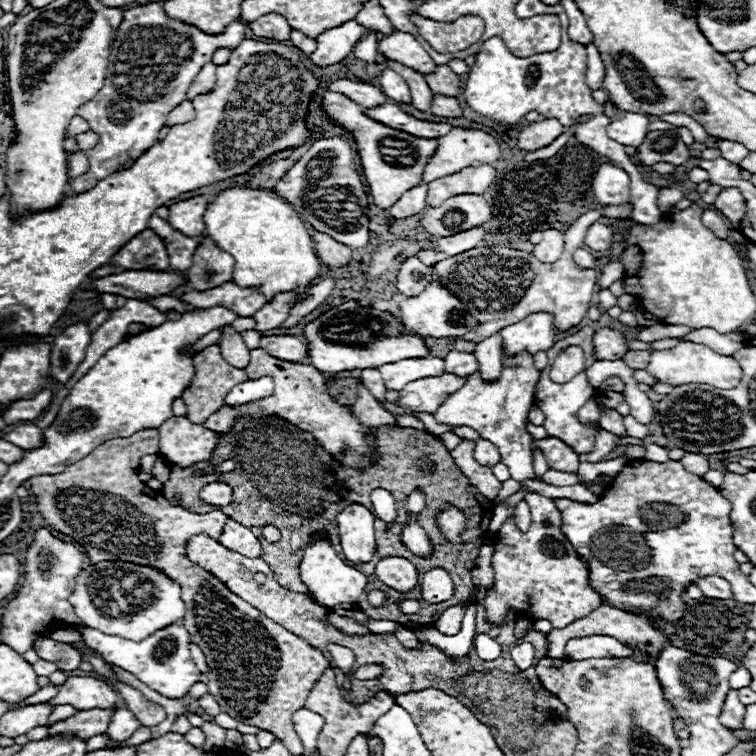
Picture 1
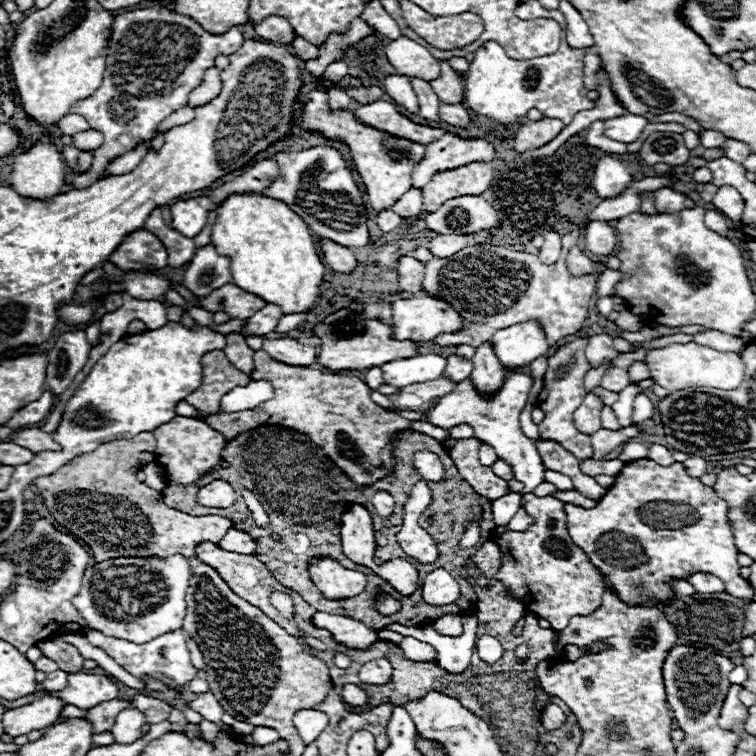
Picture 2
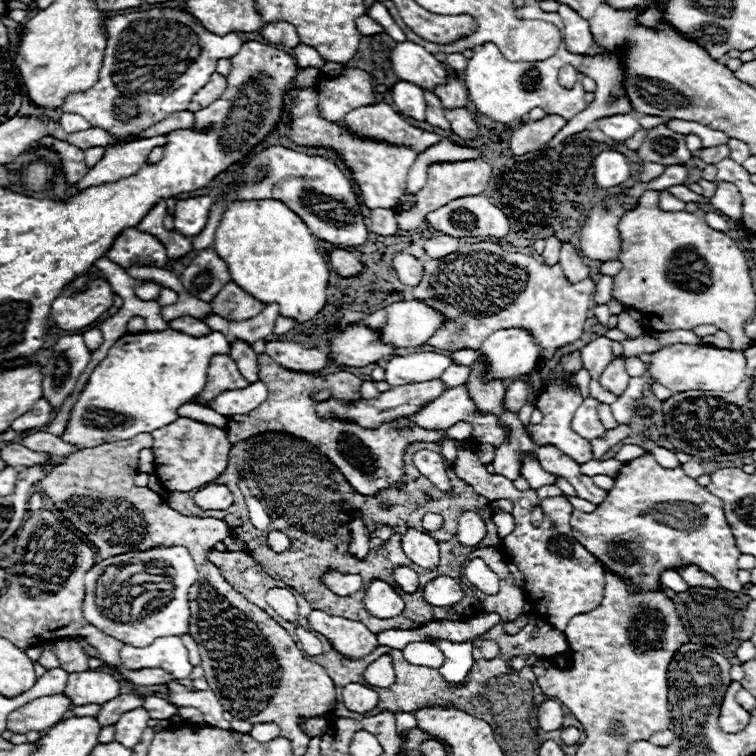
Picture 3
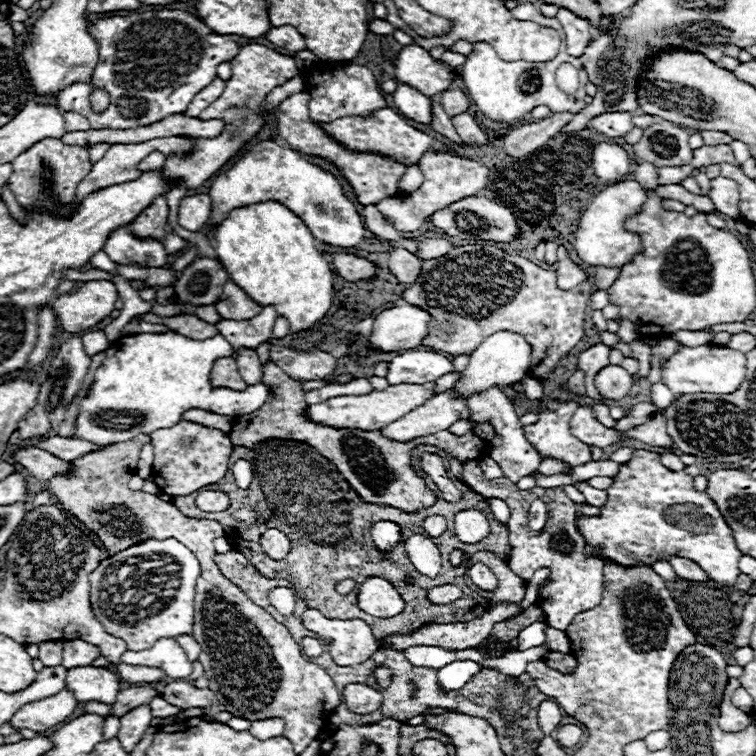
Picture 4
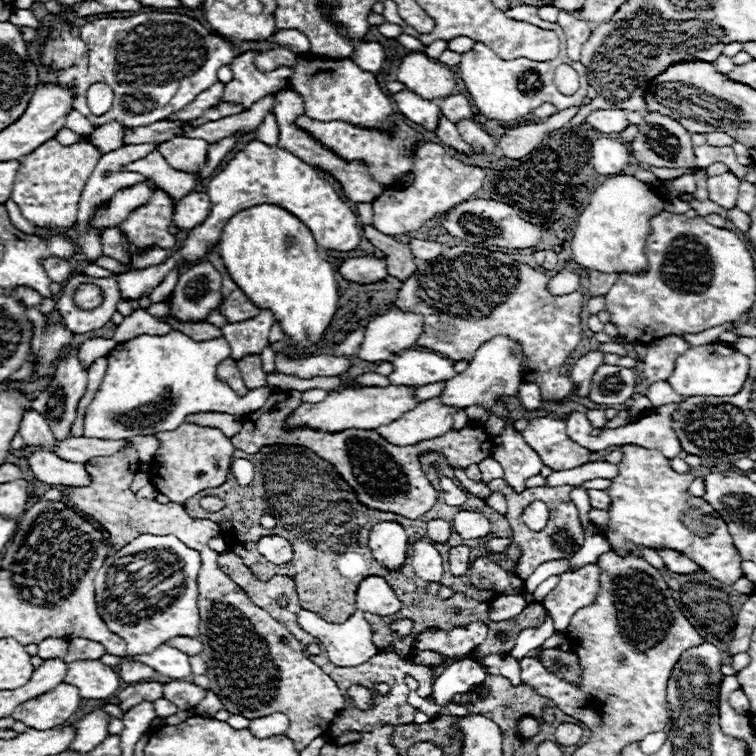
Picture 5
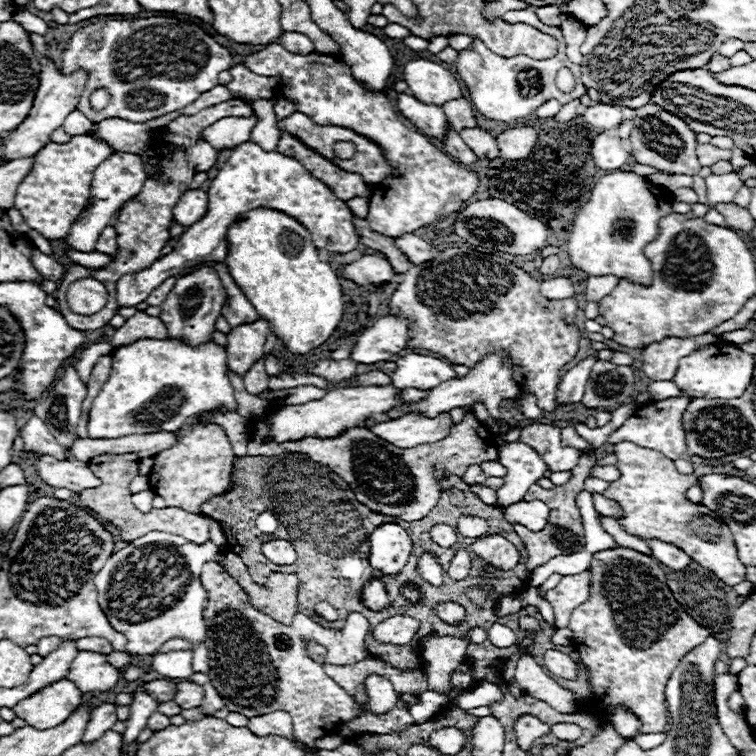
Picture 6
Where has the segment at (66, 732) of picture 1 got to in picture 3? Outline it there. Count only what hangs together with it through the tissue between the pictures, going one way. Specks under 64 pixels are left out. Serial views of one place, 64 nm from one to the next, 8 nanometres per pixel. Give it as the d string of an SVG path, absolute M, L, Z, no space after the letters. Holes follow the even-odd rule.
M120 694L118 698L106 702L100 706L100 712L96 716L100 728L104 726L110 726L110 724L116 724L118 722L118 716L132 710L132 708L138 708L142 706L142 696L136 696L136 694Z

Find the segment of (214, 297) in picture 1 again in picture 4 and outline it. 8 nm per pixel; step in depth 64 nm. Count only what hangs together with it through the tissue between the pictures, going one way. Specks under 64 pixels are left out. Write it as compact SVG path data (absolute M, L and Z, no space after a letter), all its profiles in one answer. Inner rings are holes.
M232 280L224 284L224 292L214 306L226 320L248 320L262 312L262 306L254 304L254 300L250 300L250 296L246 296L246 292L242 292L242 288L238 288Z

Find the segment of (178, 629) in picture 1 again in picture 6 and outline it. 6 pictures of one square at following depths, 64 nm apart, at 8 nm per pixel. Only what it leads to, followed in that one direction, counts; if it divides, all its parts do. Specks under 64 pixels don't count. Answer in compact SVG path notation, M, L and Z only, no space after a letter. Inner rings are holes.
M170 650L158 652L148 658L148 664L162 674L164 678L180 678L186 680L192 674L192 652L188 650Z

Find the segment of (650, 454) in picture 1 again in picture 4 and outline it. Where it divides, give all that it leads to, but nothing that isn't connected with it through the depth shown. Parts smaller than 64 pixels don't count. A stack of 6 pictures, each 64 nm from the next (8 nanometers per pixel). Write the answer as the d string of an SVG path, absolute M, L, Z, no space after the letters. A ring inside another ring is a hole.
M662 448L658 450L658 454L660 454L660 458L662 458L662 464L668 466L670 470L684 470L684 464L680 462L680 458L678 458L676 454L672 454L672 452L664 452Z

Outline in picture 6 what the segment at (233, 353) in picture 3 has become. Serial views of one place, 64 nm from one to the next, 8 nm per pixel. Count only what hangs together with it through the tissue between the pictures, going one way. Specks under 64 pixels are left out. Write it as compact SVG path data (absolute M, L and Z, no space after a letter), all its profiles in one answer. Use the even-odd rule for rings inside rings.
M260 358L258 362L252 364L252 368L244 374L244 386L250 394L258 394L268 388L268 374L264 372L264 360Z

